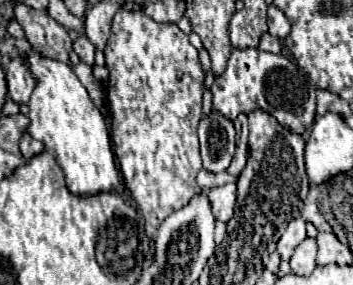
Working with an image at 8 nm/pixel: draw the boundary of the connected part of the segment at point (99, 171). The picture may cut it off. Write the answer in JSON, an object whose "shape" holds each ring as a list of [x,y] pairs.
{"shape":[[[31,52],[25,56],[25,66],[35,78],[33,94],[27,102],[31,120],[27,132],[45,144],[47,150],[55,154],[57,164],[65,172],[67,188],[73,194],[97,194],[105,190],[121,190],[119,170],[115,166],[115,156],[111,152],[111,140],[107,132],[105,118],[91,102],[85,86],[73,74],[71,66],[59,60],[51,60]]]}

